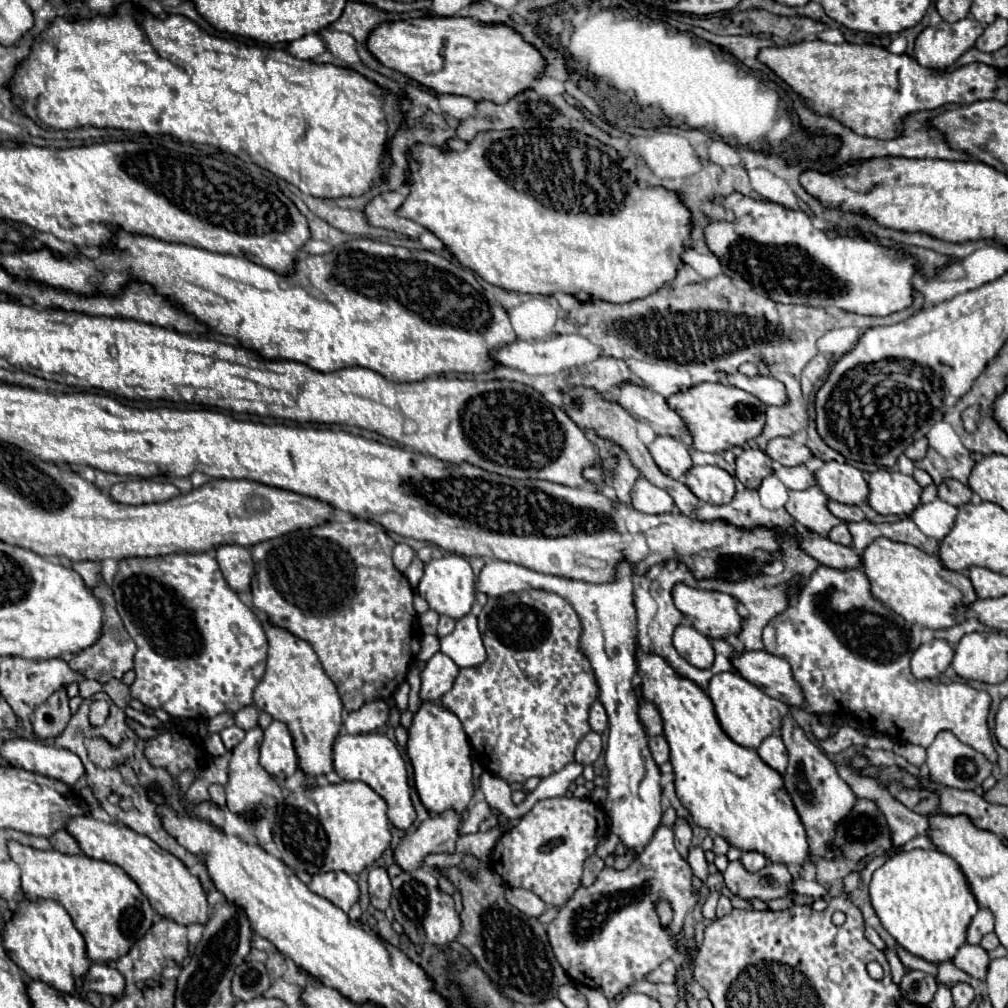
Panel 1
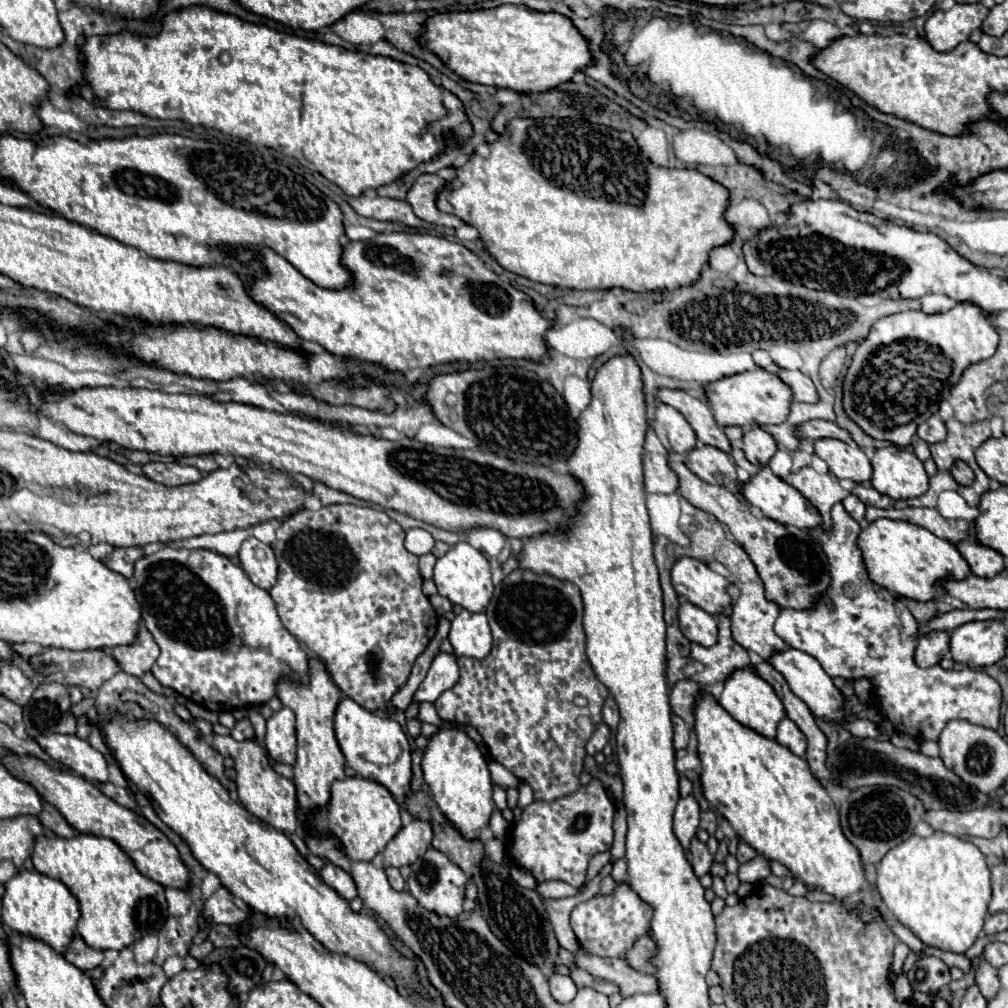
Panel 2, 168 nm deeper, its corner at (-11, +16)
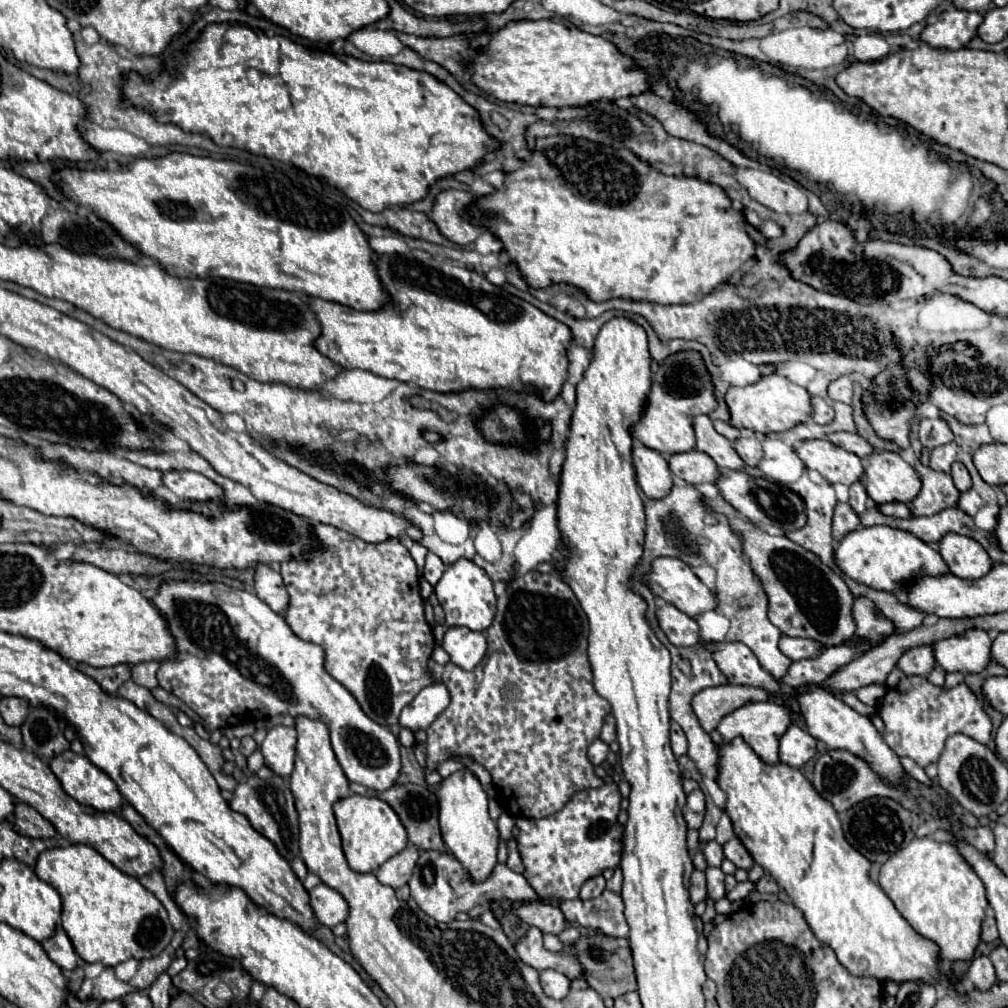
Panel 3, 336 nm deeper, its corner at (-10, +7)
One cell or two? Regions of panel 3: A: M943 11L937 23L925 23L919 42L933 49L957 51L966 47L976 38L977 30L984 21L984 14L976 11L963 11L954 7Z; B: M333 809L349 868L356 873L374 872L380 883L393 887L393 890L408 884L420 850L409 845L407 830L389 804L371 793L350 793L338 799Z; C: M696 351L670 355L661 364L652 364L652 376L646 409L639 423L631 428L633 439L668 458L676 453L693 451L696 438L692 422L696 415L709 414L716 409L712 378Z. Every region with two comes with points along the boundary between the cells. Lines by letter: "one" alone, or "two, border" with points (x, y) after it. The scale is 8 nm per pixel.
A: one
B: two, border (409, 845), (387, 858), (375, 872)
C: one

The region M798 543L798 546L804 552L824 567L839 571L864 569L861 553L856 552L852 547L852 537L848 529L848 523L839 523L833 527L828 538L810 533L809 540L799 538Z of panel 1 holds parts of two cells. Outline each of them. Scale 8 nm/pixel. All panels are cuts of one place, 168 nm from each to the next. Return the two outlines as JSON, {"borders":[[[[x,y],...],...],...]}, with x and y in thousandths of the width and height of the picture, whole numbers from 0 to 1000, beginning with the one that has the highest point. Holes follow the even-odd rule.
{"borders":[[[[832,519],[824,528],[822,528],[822,536],[828,540],[835,540],[835,542],[845,543],[845,533],[841,525],[841,519]]],[[[804,529],[804,535],[798,536],[793,534],[793,543],[803,552],[806,552],[813,561],[827,563],[832,566],[840,566],[840,564],[856,565],[856,556],[854,549],[849,548],[847,543],[835,542],[828,540],[821,534],[816,534],[808,529]]]]}

